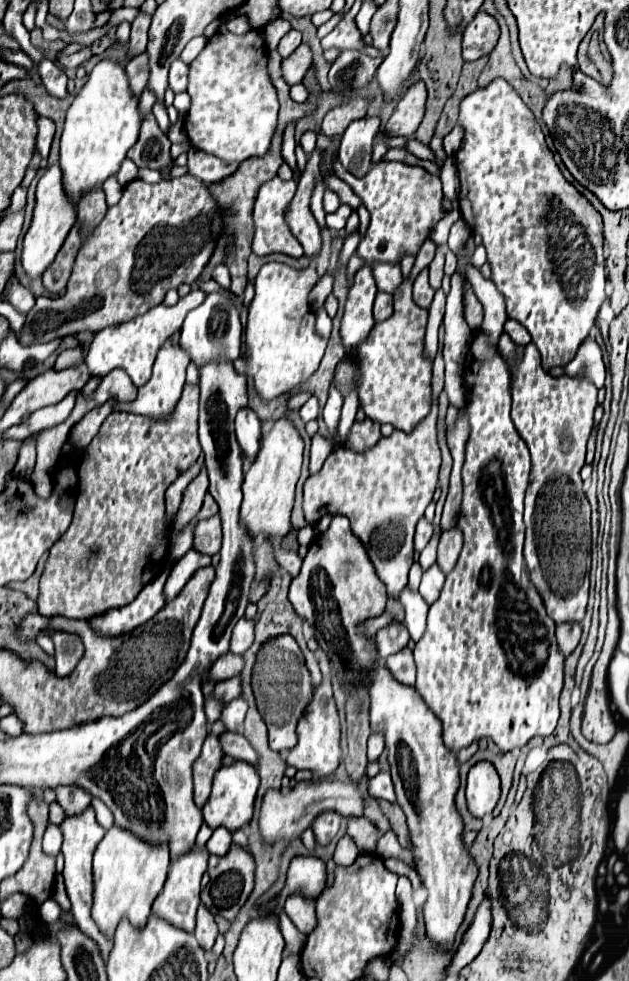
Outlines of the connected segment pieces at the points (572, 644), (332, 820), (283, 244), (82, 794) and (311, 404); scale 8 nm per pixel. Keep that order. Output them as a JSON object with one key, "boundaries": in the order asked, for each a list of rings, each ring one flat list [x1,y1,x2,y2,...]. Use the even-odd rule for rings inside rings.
{"boundaries":[[[562,623,562,625,556,625,556,639,558,639,560,653,564,657,568,657,576,649,576,645,580,641,580,635,582,635,580,623]],[[334,813,320,815,312,825,312,831,314,831,318,845,328,845,332,841,332,837,336,837,338,829,340,829,340,817]],[[274,177,270,181,266,181,260,191,258,191,258,197,256,197,256,205,254,205,254,225,256,225,256,231,254,231,254,241,252,241,252,251,260,257,264,255,270,255,270,253,284,253,284,255,290,255,290,257,302,257,302,245,298,243,298,239,290,233,288,229,288,223,284,219,284,213,294,197,294,191,296,191,296,183,290,179,290,181,282,181,280,177]],[[58,787,56,797,66,817,76,815,78,811,84,811,86,805,90,805,90,795,80,787]],[[310,397,310,399,300,407,300,417,302,417,306,423,318,417,318,399,316,399,316,397]]]}

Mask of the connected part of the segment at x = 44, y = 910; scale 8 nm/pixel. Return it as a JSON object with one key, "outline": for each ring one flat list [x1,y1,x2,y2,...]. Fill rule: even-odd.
{"outline":[[49,898,44,901,38,908,40,921,50,924,60,918,61,908,54,899]]}

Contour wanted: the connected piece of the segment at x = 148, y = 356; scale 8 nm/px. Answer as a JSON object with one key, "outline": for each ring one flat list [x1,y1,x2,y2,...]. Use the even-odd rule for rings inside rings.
{"outline":[[192,289,186,297,182,297,176,305,166,307,166,305,158,305,154,309,150,309,148,313,120,323,118,327,106,327,104,331,96,333,90,353,86,357,86,365,90,365,90,373,96,377,106,377,110,371,114,369,124,369,128,373,128,377,132,379,132,383,136,387,142,387,150,375,152,375,152,365,154,365,154,355,158,353,158,347,176,331,180,331,182,327,182,319,188,315,188,311,192,311,194,307,198,307,204,301,204,293,200,289]]}

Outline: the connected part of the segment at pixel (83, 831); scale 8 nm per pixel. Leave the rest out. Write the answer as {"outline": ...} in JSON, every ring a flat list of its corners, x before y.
{"outline":[[88,807,84,813,64,819,64,823,60,825,62,833,64,833,64,843,62,843,62,853,64,853,64,885,66,885,66,893,68,899,72,903,72,915,74,915,74,923,84,931,84,935,88,935,100,949,100,955,106,963,108,955,110,955,110,947,114,945,114,941,110,937,106,937,104,933,100,933,100,929,96,927,96,923,90,917,90,909,92,909,92,893,94,893,94,885,92,885,92,855,94,855,94,847,102,841,104,837,104,829,98,825,96,817,94,817,94,809]]}

